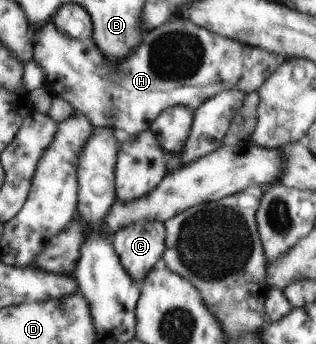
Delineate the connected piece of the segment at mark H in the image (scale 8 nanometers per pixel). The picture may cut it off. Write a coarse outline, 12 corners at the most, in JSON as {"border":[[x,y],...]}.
{"border":[[172,16],[128,60],[36,27],[44,84],[136,135],[288,60]]}

